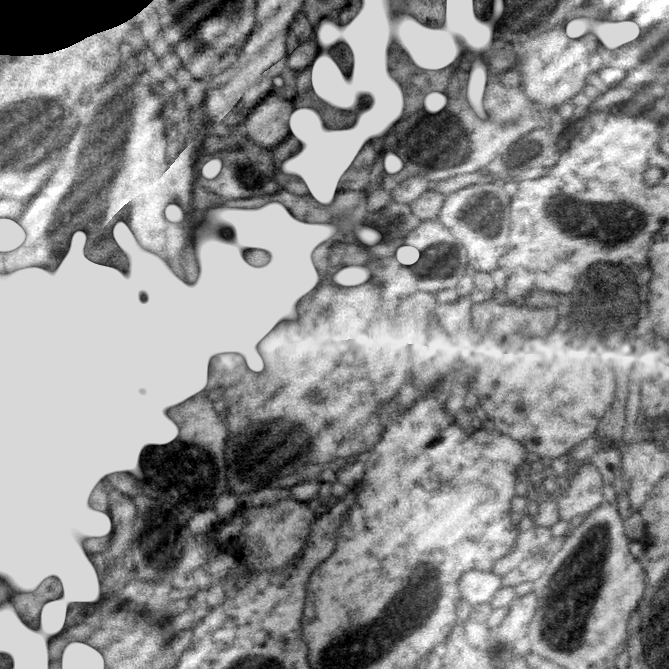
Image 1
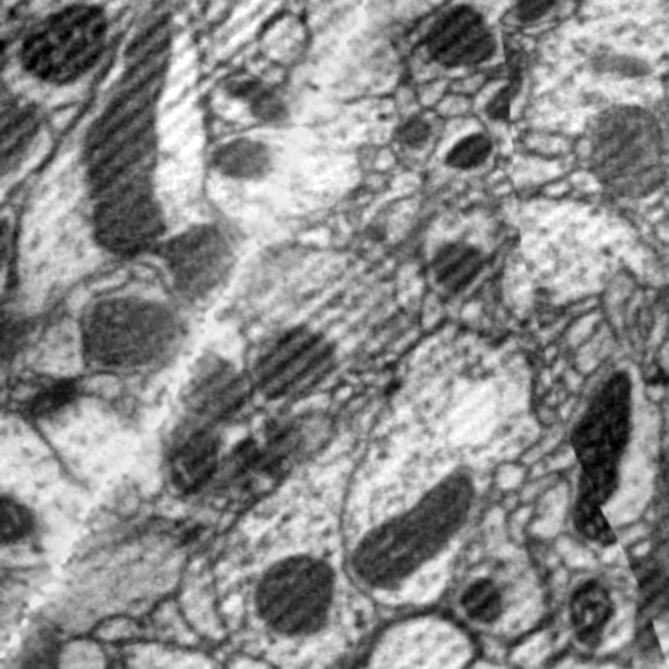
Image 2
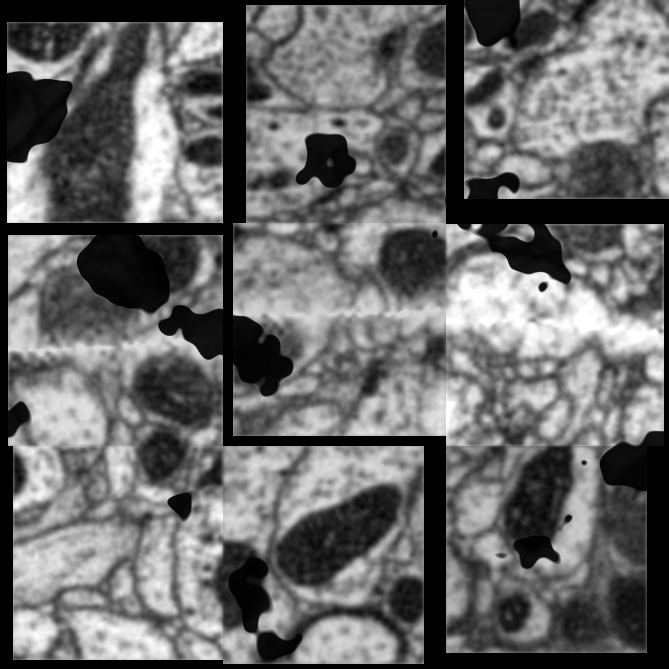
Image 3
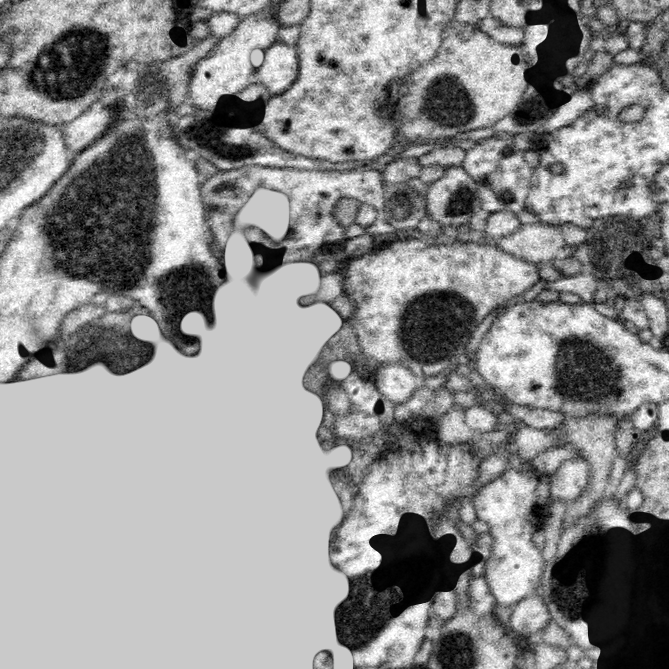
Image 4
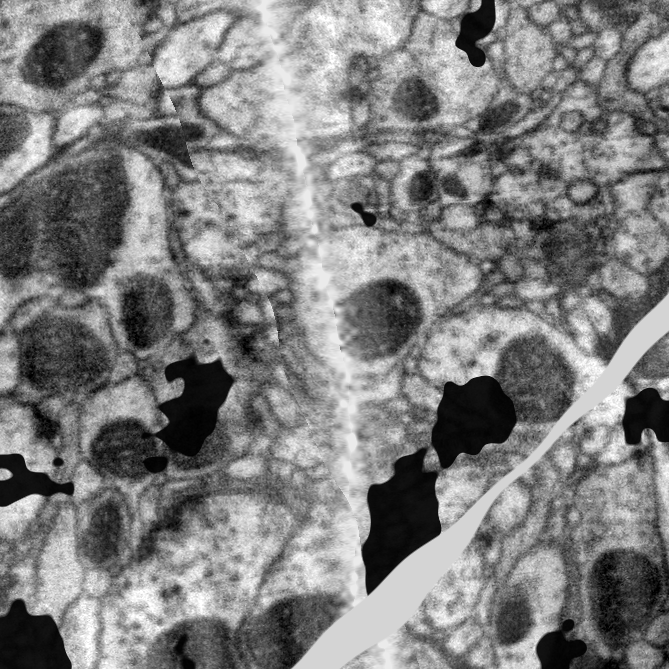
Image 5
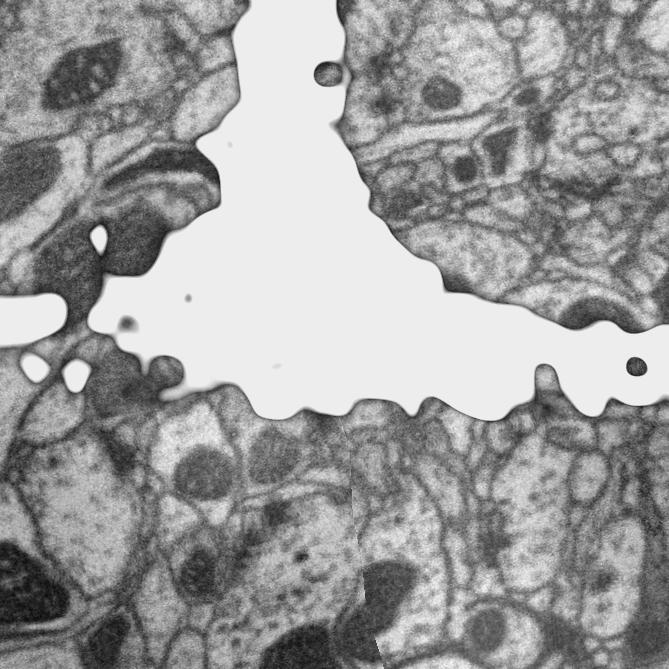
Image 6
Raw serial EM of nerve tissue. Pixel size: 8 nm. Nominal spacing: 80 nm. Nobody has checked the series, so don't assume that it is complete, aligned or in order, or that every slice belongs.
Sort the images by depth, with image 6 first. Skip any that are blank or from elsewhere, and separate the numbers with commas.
6, 5, 4, 3, 2, 1

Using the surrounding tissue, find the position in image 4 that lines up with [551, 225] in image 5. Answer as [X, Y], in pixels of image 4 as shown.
[596, 223]

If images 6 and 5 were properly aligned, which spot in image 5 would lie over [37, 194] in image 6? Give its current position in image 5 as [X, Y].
[4, 153]

